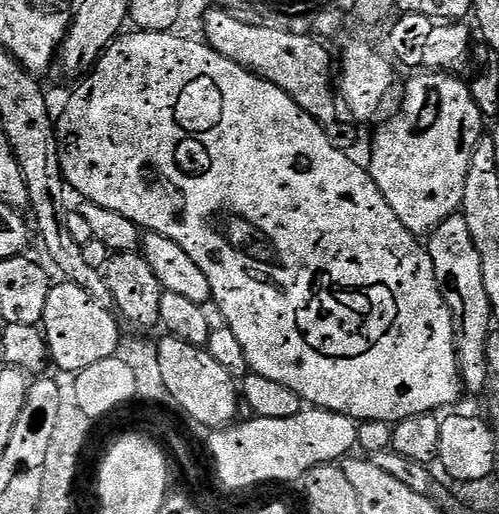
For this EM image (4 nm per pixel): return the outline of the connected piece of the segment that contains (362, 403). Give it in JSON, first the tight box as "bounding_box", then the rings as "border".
{"bounding_box":[61,30,464,426],"border":[[[131,30],[131,33],[129,32],[120,35],[107,47],[106,52],[100,56],[99,61],[91,69],[86,79],[80,83],[84,84],[68,98],[67,105],[63,108],[61,155],[63,157],[64,181],[70,187],[72,184],[84,196],[82,198],[84,201],[101,206],[105,210],[113,210],[117,214],[125,214],[125,218],[129,218],[134,224],[139,225],[140,229],[147,232],[156,232],[165,238],[176,240],[181,246],[181,250],[185,250],[185,254],[189,254],[189,258],[193,258],[193,262],[197,262],[201,274],[205,274],[205,278],[209,278],[211,299],[214,307],[219,307],[220,314],[227,319],[224,320],[225,327],[233,330],[233,334],[237,334],[237,338],[241,342],[241,350],[245,350],[248,369],[251,372],[256,372],[265,378],[269,378],[272,382],[281,382],[281,386],[289,386],[289,390],[293,390],[293,394],[301,397],[304,405],[313,408],[324,408],[337,414],[345,414],[356,422],[376,420],[379,424],[387,424],[386,426],[394,426],[405,418],[435,414],[440,411],[438,408],[449,407],[458,398],[459,392],[462,393],[464,391],[463,378],[459,374],[459,356],[455,352],[455,331],[453,330],[451,311],[439,289],[431,255],[428,254],[426,247],[420,243],[414,234],[409,230],[405,230],[405,226],[401,226],[401,218],[397,218],[397,214],[393,214],[389,202],[385,202],[381,190],[373,182],[370,171],[364,165],[362,168],[361,165],[354,164],[347,157],[350,155],[323,131],[322,126],[309,113],[301,110],[301,106],[297,106],[297,102],[293,102],[293,98],[289,94],[285,94],[285,90],[281,90],[273,82],[256,76],[249,69],[237,66],[237,62],[217,54],[217,50],[213,50],[202,39],[190,40],[187,36],[175,36],[176,33],[174,31],[140,32],[138,30]]]}

